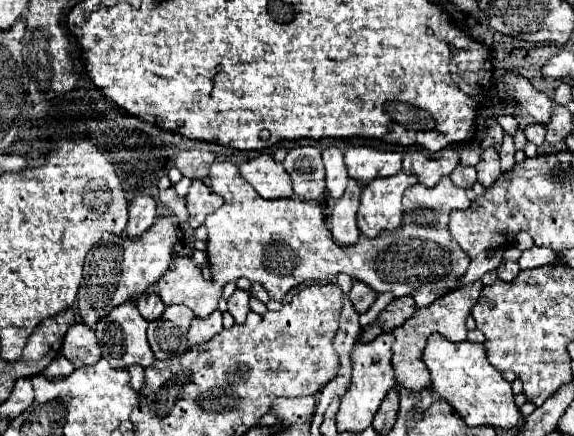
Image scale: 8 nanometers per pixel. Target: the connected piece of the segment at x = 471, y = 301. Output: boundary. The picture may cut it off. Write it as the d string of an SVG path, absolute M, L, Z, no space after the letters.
M481 282L465 284L465 286L449 292L447 296L435 300L433 304L429 304L429 306L425 306L425 308L417 308L415 314L413 314L403 326L399 326L399 328L393 330L395 342L393 342L393 346L391 346L391 350L393 350L391 364L393 364L397 388L411 388L411 390L415 390L415 392L417 392L417 390L421 392L421 388L431 388L429 370L427 370L427 366L425 366L423 360L421 360L423 350L425 350L425 344L427 344L427 338L429 338L433 332L439 332L441 336L445 336L445 338L451 340L451 342L463 342L463 340L467 340L465 320L467 320L467 316L471 314L471 308L475 306L475 302L479 300L481 288L483 288Z

